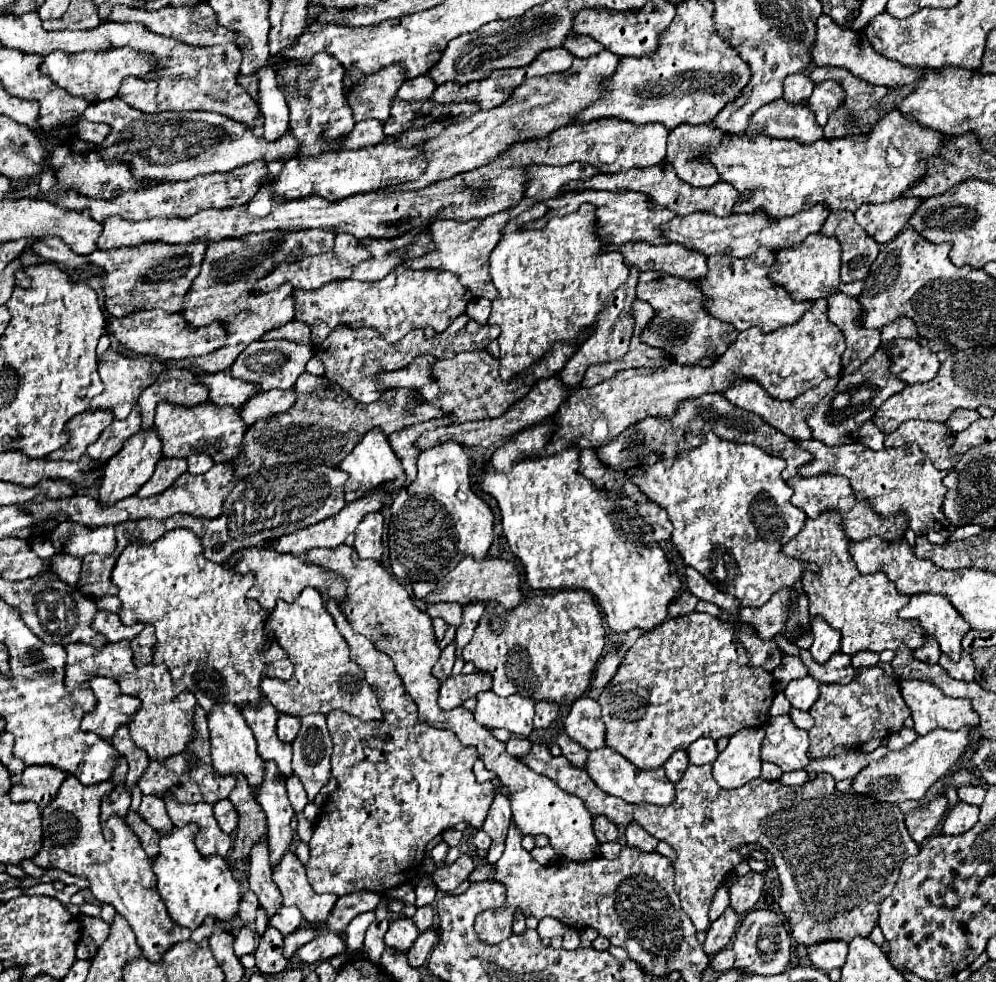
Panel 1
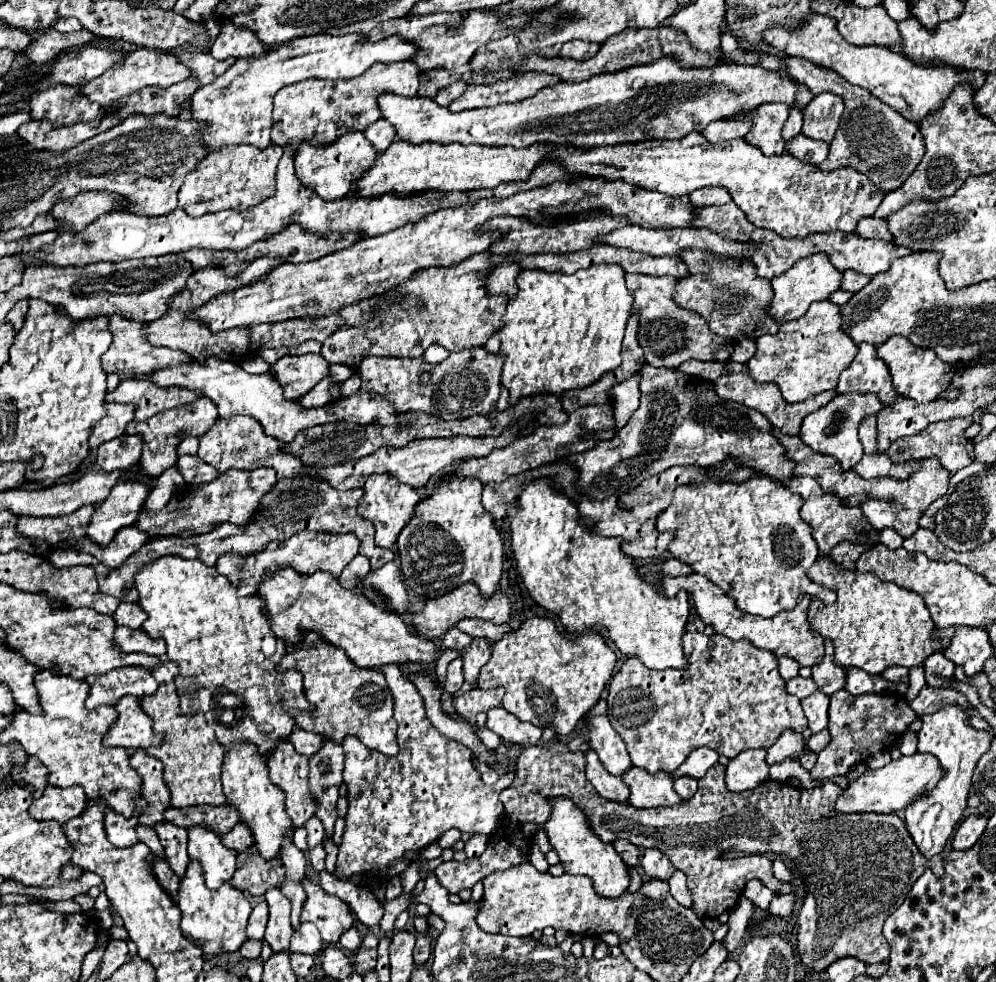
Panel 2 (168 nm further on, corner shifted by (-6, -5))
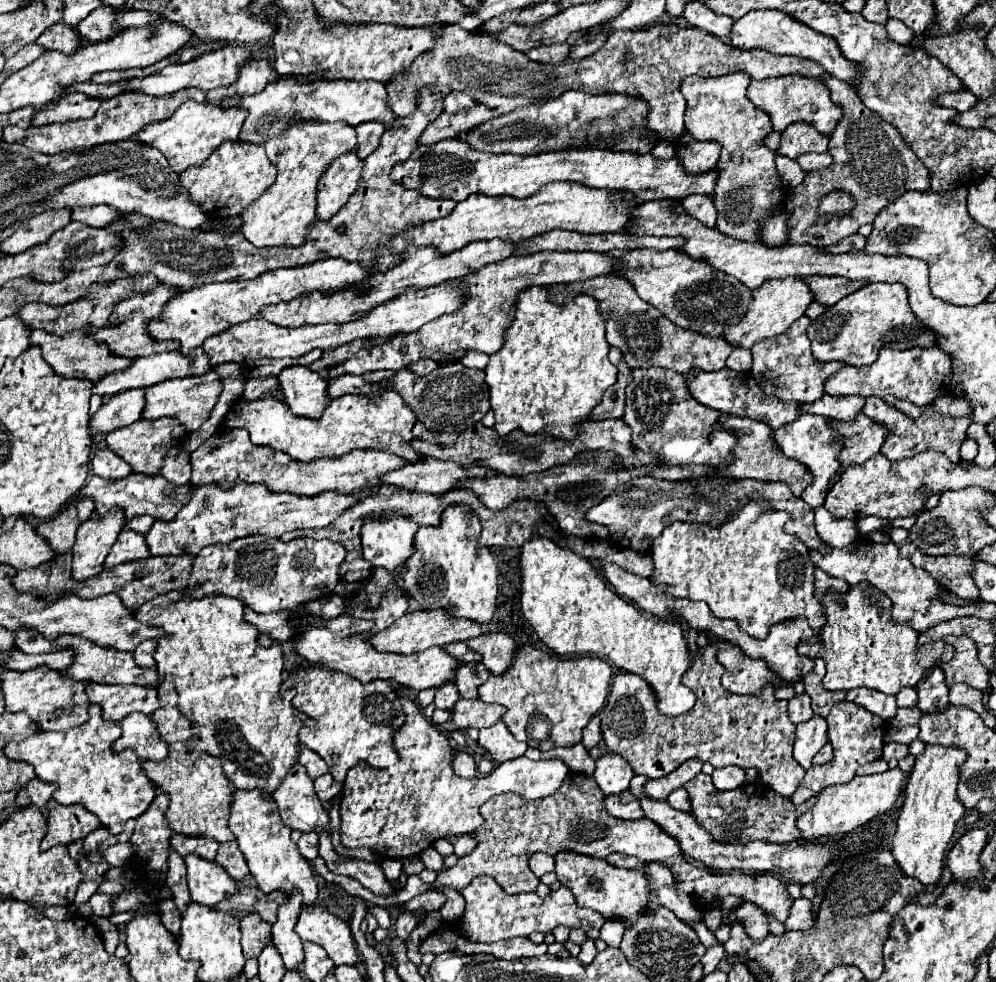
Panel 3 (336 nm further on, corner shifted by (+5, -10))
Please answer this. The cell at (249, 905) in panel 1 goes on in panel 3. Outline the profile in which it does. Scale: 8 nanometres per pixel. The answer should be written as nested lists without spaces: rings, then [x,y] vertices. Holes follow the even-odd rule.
[[[246,914],[240,920],[242,928],[242,952],[246,958],[258,958],[260,950],[264,948],[264,942],[270,940],[270,928],[272,924],[264,922],[260,914]]]

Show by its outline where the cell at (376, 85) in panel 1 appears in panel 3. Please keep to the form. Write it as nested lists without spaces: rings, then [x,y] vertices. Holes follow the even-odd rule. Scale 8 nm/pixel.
[[[316,118],[292,120],[286,130],[282,130],[274,138],[268,138],[264,142],[264,150],[266,150],[266,156],[270,158],[270,162],[276,166],[278,176],[276,176],[276,182],[264,192],[264,198],[256,200],[252,206],[248,206],[240,214],[242,222],[244,222],[244,228],[240,232],[244,234],[244,238],[250,240],[258,248],[296,246],[296,244],[304,242],[306,226],[308,226],[308,222],[312,222],[312,218],[316,218],[316,178],[320,178],[320,174],[324,172],[324,166],[328,166],[328,162],[332,162],[332,158],[352,150],[352,146],[356,146],[356,132],[352,126],[348,126],[344,122],[320,122]]]

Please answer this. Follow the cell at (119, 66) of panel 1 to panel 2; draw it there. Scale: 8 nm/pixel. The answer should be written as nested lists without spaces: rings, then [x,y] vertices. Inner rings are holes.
[[[135,49],[131,53],[127,53],[127,59],[117,63],[115,67],[111,67],[107,73],[103,73],[101,77],[97,77],[95,81],[89,81],[87,85],[81,87],[83,95],[87,95],[91,101],[99,103],[99,105],[111,105],[111,101],[117,101],[119,97],[125,97],[125,95],[131,95],[143,87],[149,87],[149,85],[159,85],[159,87],[171,87],[179,81],[185,81],[191,77],[191,71],[179,63],[179,59],[171,53],[165,53],[165,51],[159,51],[159,49]]]

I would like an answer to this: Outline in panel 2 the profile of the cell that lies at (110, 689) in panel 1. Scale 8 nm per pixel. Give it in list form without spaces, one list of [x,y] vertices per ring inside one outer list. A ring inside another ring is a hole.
[[[121,697],[117,723],[109,729],[103,739],[107,747],[125,747],[125,749],[147,749],[151,745],[161,745],[163,735],[155,735],[151,729],[151,717],[141,709],[137,697]]]

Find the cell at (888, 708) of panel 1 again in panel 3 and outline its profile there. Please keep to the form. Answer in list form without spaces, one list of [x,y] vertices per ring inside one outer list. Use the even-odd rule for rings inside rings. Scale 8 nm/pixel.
[[[838,702],[838,704],[832,706],[826,722],[828,722],[828,738],[830,738],[830,744],[834,748],[834,758],[828,764],[812,766],[810,770],[806,770],[804,780],[800,782],[798,790],[790,798],[794,804],[806,802],[810,796],[818,794],[826,786],[850,782],[854,778],[858,766],[862,766],[866,762],[874,762],[882,756],[884,734],[888,732],[888,722],[886,720],[878,718],[876,714],[870,714],[862,706],[856,706],[854,702]]]

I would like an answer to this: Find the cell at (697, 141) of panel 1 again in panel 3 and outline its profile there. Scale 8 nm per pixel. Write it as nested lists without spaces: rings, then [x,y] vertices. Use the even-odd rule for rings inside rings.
[[[692,194],[688,198],[682,200],[682,206],[688,214],[692,214],[694,218],[698,218],[700,222],[704,222],[706,226],[714,226],[716,224],[716,208],[710,196],[702,196],[702,194]]]

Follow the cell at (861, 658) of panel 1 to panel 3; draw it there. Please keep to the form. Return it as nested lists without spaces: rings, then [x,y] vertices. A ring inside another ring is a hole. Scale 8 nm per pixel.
[[[900,688],[900,692],[896,694],[898,698],[898,706],[914,706],[918,702],[918,694],[914,688]]]

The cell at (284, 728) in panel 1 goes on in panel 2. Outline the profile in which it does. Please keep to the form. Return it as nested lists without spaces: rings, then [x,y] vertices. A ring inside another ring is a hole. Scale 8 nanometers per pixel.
[[[295,729],[291,733],[291,743],[293,747],[301,753],[301,755],[307,755],[307,757],[313,757],[315,753],[319,753],[319,749],[323,747],[323,737],[319,737],[317,733],[309,733],[309,731],[303,731],[303,729]]]

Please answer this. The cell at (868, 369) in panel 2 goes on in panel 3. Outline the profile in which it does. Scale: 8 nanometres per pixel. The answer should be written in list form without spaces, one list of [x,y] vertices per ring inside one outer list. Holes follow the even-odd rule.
[[[876,396],[866,398],[864,414],[876,422],[882,422],[888,428],[888,436],[880,448],[880,454],[884,454],[888,460],[904,460],[904,458],[916,456],[924,450],[938,450],[938,452],[946,454],[946,458],[952,464],[958,464],[962,460],[960,458],[960,442],[966,438],[966,428],[972,422],[972,414],[968,414],[964,418],[952,418],[952,416],[942,416],[932,410],[926,410],[920,418],[912,420],[904,412],[896,410],[894,406],[886,404],[882,398],[876,398]]]

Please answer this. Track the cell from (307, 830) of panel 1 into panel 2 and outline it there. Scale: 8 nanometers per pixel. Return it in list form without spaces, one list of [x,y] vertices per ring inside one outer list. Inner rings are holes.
[[[317,845],[315,849],[309,851],[309,861],[317,873],[321,873],[325,869],[325,857],[327,857],[327,853],[325,853],[323,845]]]

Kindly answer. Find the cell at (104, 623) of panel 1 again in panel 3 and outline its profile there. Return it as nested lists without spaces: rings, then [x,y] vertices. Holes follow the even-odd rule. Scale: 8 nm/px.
[[[144,640],[140,646],[136,646],[136,650],[132,652],[134,660],[138,666],[154,666],[154,648],[156,648],[156,640]]]

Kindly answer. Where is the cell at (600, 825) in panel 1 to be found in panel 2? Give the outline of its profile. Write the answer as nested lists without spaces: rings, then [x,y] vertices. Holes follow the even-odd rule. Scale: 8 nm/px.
[[[623,839],[615,841],[615,843],[613,843],[613,847],[615,847],[615,851],[621,855],[621,859],[623,859],[629,867],[635,867],[635,865],[637,865],[639,855],[641,855],[641,849],[639,849],[639,847],[635,847],[633,843],[623,841]]]

